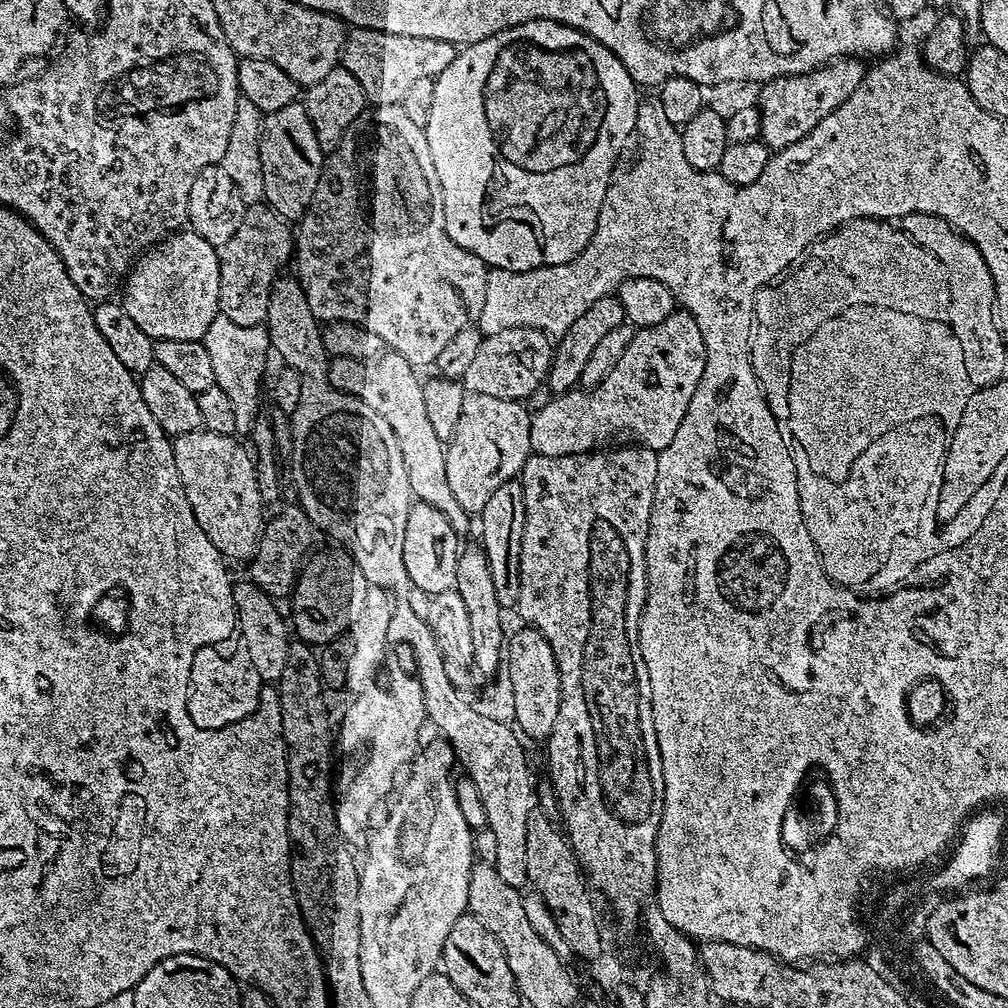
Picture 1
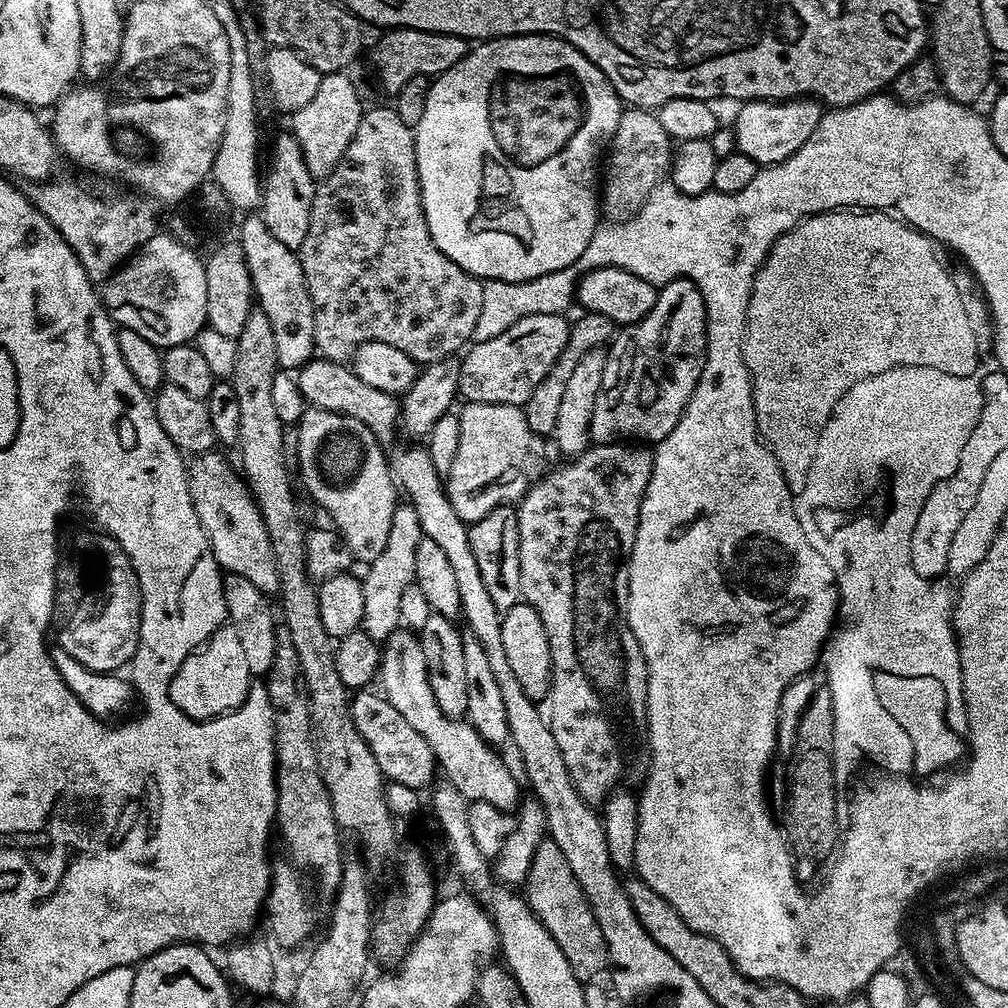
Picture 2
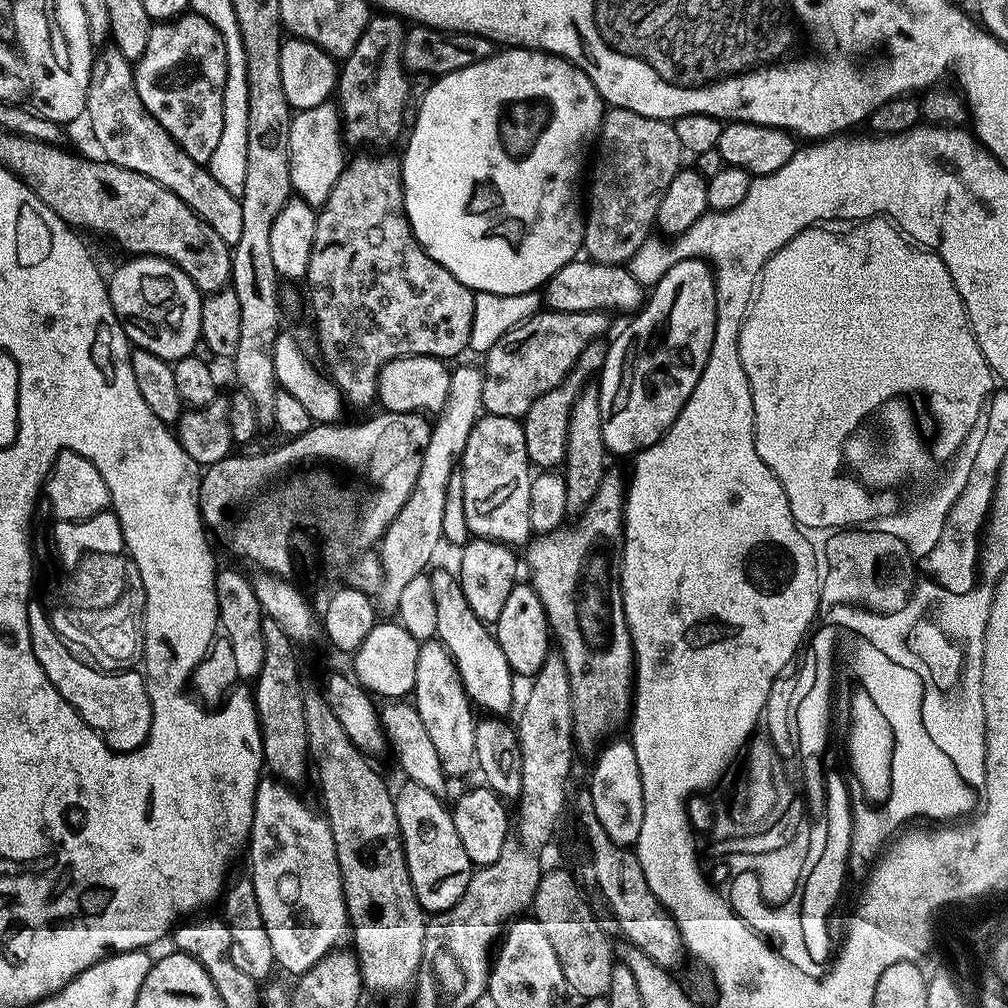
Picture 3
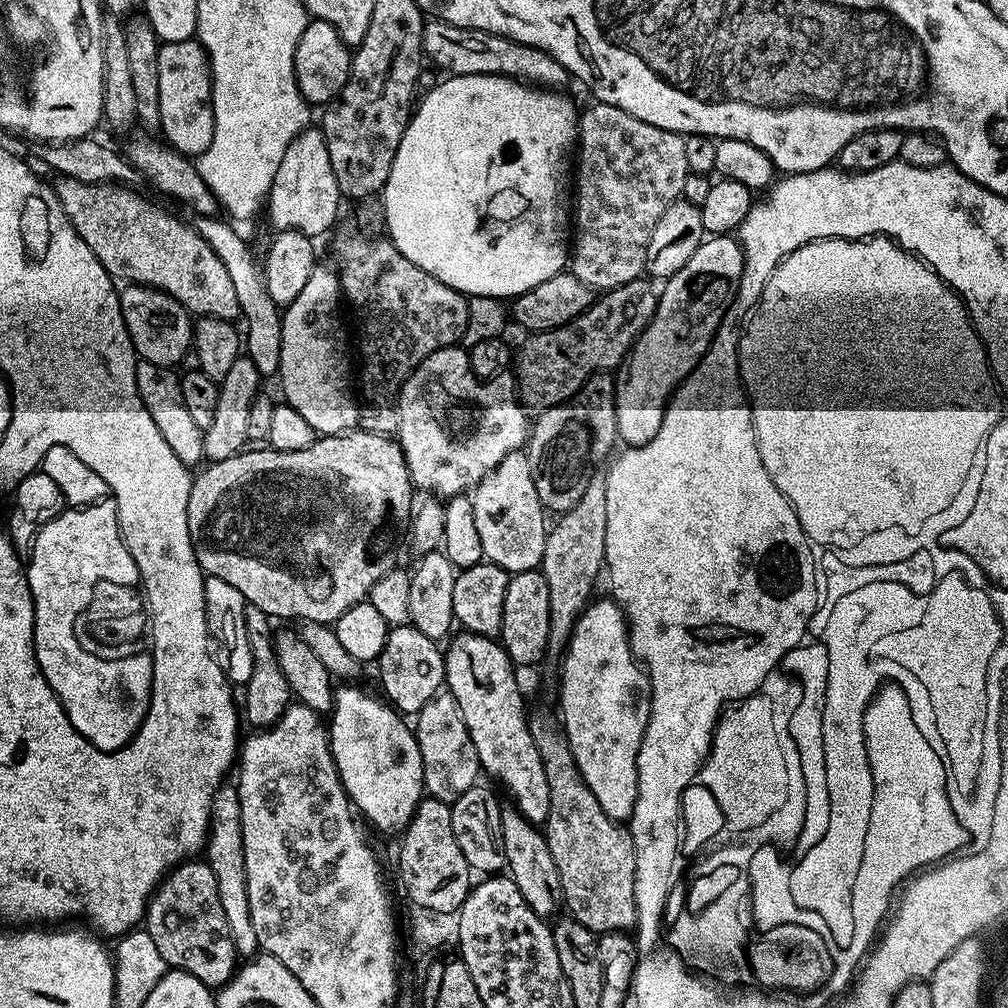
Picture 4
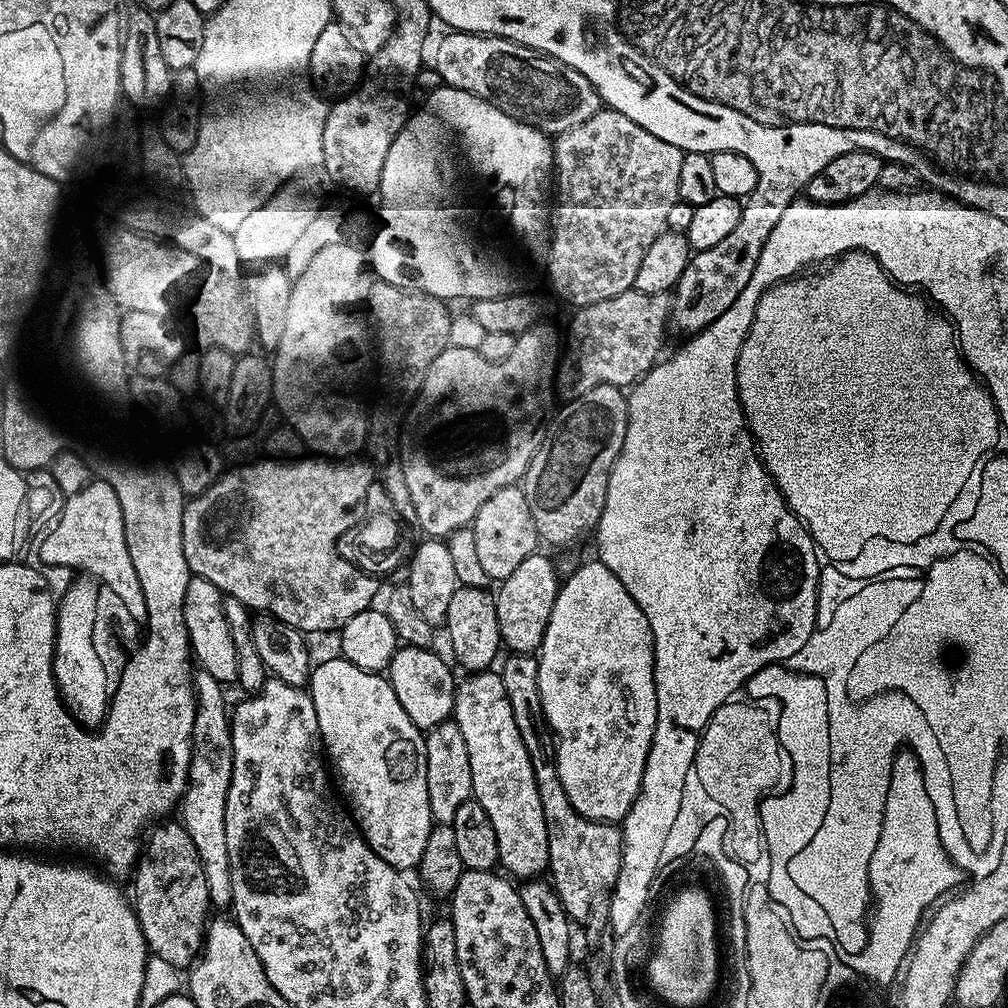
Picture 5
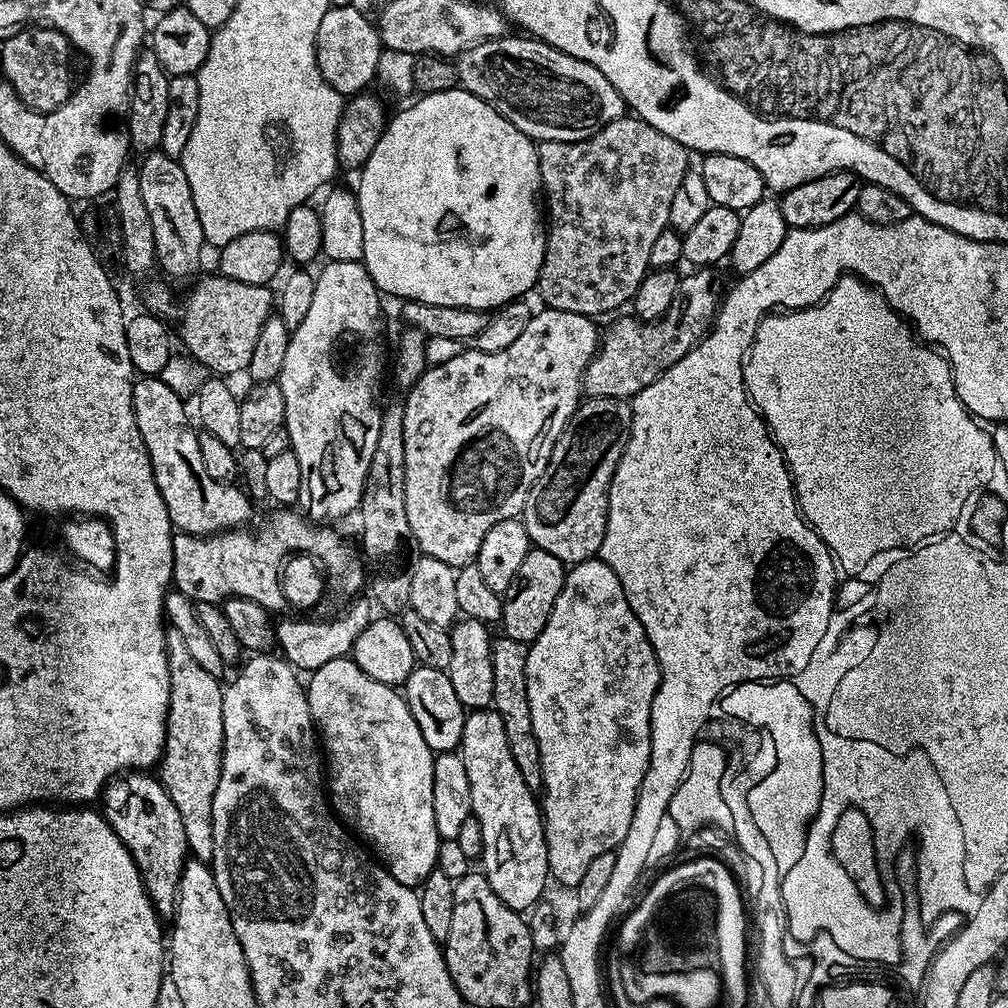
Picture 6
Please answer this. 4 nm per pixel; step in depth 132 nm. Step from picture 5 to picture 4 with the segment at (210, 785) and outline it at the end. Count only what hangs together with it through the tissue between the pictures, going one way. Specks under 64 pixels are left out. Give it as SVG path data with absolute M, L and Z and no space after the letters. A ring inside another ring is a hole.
M225 782L212 799L212 818L206 841L206 863L214 870L218 882L218 898L222 898L222 910L226 913L226 926L230 926L230 938L234 942L237 957L251 958L261 951L258 934L254 934L254 922L250 919L250 894L246 890L246 854L242 842L242 806L231 783Z

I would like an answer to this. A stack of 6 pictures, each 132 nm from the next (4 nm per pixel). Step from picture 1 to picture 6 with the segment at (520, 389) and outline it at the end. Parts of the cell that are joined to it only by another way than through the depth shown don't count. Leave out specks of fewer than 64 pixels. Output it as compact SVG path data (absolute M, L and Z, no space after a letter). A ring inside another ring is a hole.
M708 266L701 267L699 270L692 270L688 277L684 276L679 281L679 293L664 316L648 323L639 320L635 315L628 314L621 320L616 320L607 329L603 329L600 338L600 347L596 349L596 357L588 363L588 369L584 372L583 391L589 397L594 396L613 396L616 400L623 400L637 396L646 386L650 386L674 362L686 358L686 354L695 344L699 344L700 339L708 333L712 327L712 322L716 318L718 311L718 297L721 295L720 280L715 276L713 269Z

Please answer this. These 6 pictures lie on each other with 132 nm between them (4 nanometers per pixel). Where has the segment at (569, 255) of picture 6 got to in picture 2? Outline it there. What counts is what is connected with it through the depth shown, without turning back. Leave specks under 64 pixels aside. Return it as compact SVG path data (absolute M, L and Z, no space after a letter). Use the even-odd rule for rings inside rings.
M625 107L620 114L618 130L612 135L606 156L608 169L602 172L602 204L616 214L631 214L644 203L656 185L669 175L674 141L662 130L656 112L646 108Z

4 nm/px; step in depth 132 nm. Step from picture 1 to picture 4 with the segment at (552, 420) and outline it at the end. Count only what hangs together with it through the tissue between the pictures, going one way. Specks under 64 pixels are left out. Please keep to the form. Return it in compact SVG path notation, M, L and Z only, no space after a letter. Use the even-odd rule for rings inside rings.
M712 234L702 240L693 257L677 273L663 281L664 289L659 289L652 321L632 343L624 363L614 372L616 435L625 445L645 444L650 442L650 438L654 438L654 434L658 434L658 426L662 426L664 409L668 407L672 393L700 365L701 358L708 352L716 331L720 329L725 312L733 307L743 269L744 252L740 249L739 239L732 234Z

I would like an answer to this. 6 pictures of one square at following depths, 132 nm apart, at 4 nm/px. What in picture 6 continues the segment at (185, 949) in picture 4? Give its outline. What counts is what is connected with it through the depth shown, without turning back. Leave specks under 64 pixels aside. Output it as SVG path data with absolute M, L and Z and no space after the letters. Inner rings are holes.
M136 770L127 777L128 793L124 796L124 813L111 817L110 823L134 858L144 889L156 908L156 915L171 918L176 914L178 882L182 878L184 862L189 859L190 853L186 842L186 829L182 827L182 817L174 802L170 802L170 794L166 794L155 775L148 775L152 774Z

